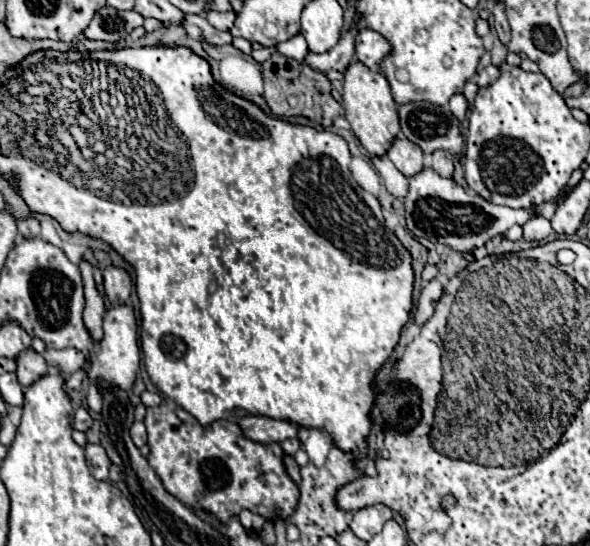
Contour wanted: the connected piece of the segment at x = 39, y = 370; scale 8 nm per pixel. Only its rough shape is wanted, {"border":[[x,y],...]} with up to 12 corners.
{"border":[[24,348],[16,356],[16,374],[22,386],[32,384],[48,364],[42,354]]}

